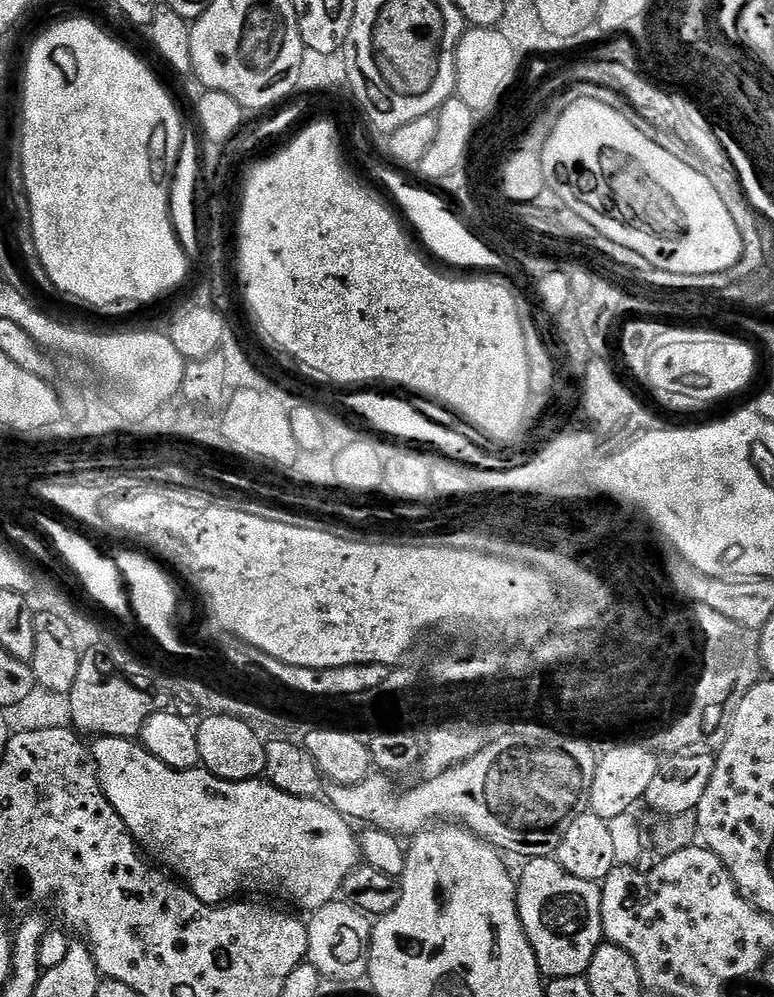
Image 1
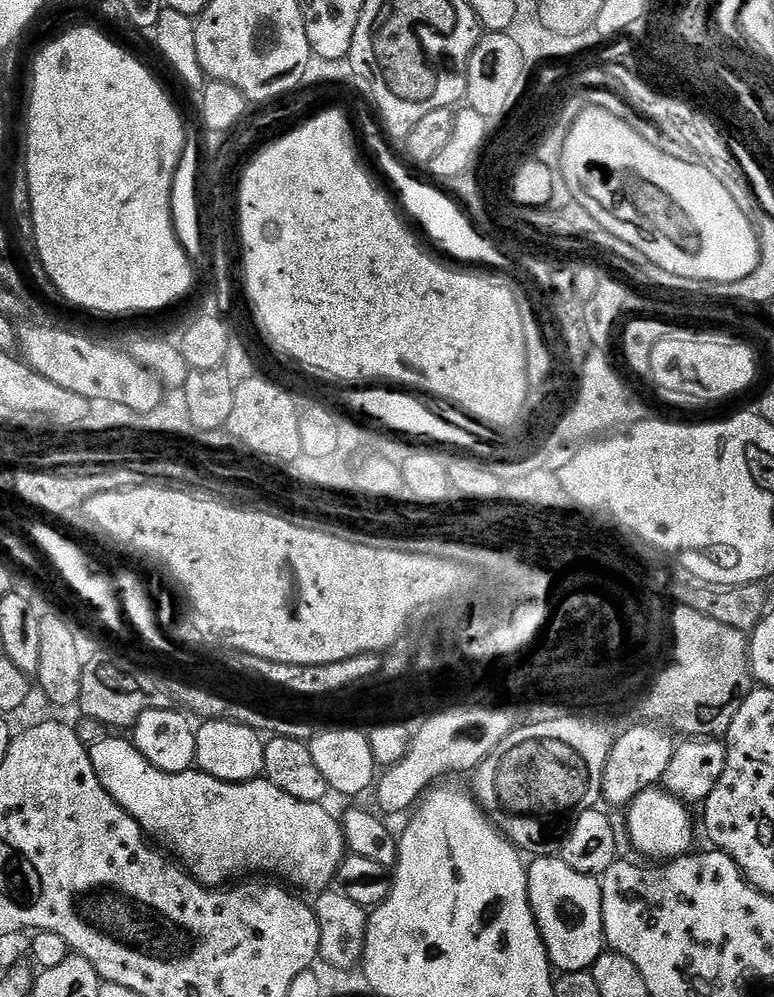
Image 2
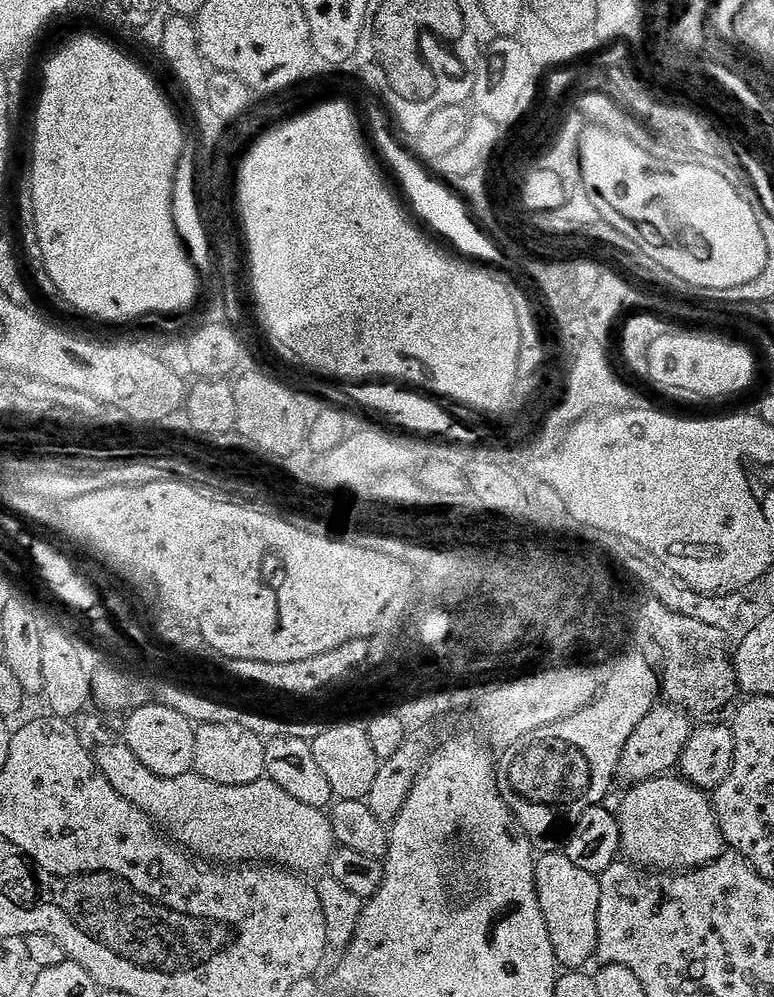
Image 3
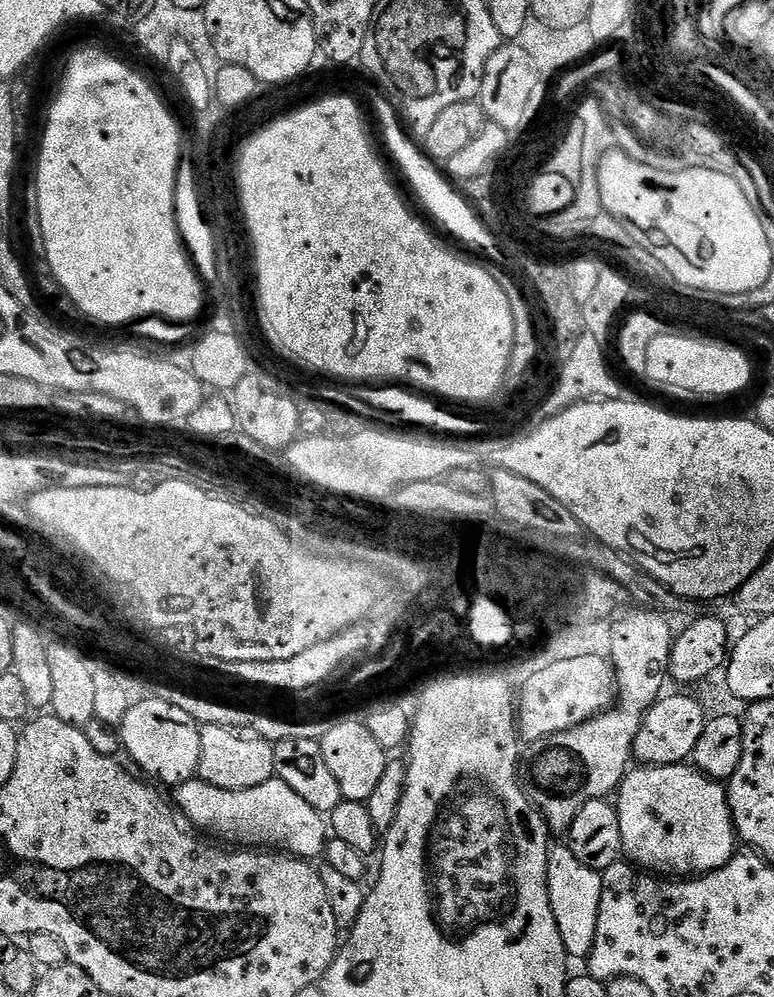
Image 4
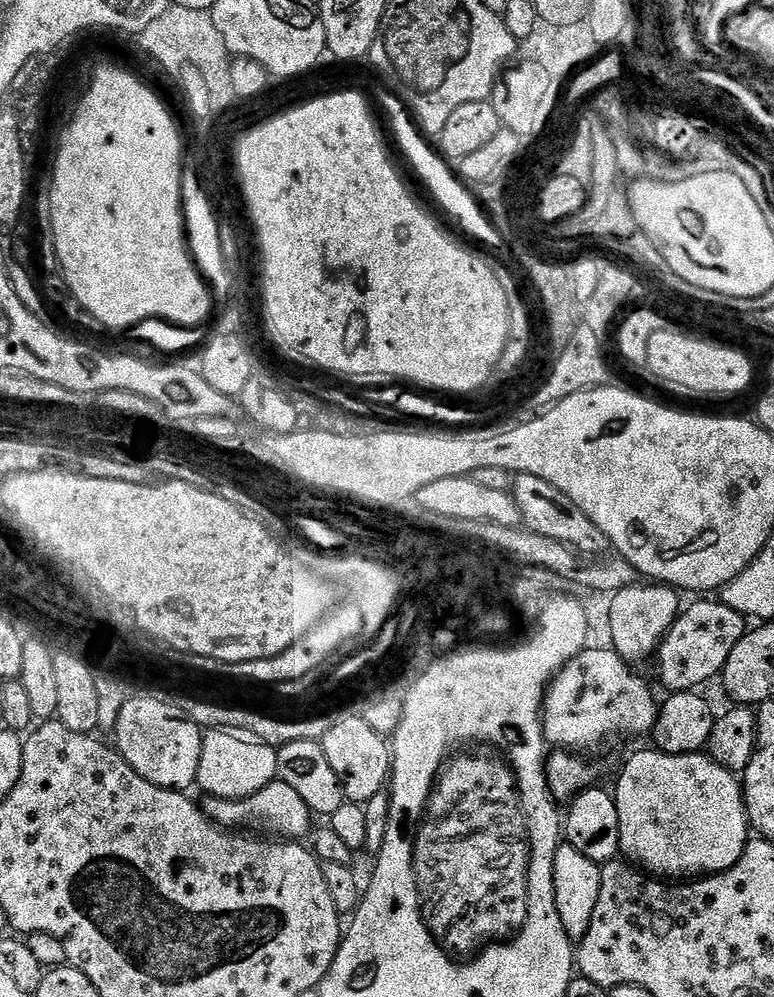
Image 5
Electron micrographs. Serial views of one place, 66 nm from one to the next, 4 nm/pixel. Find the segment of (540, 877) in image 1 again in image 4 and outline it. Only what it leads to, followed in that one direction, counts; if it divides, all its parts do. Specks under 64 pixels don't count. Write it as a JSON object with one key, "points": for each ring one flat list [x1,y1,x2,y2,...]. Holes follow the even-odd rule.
{"points":[[566,846,553,847,548,853,548,893,550,910,554,910,554,922,558,922,558,934,562,934,562,946,573,961,583,961,592,953,594,934,598,930,598,906,602,902,603,875,590,866,582,866,578,858]]}

